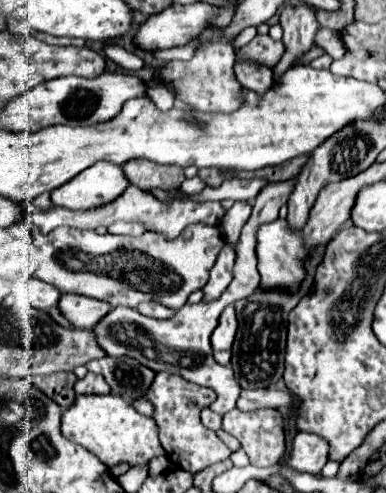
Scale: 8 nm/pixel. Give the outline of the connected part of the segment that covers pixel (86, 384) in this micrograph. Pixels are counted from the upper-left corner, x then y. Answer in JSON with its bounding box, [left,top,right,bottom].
[74,372,110,394]

